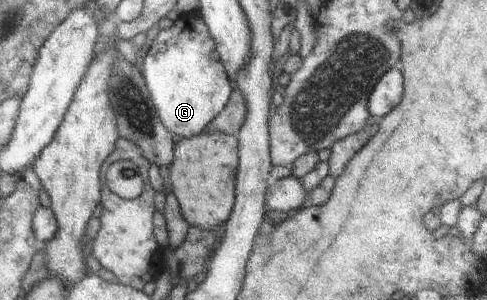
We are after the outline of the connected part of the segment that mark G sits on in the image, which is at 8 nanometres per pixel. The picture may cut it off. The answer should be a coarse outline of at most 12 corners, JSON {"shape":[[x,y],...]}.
{"shape":[[201,17],[160,31],[141,67],[161,123],[191,138],[231,95]]}

